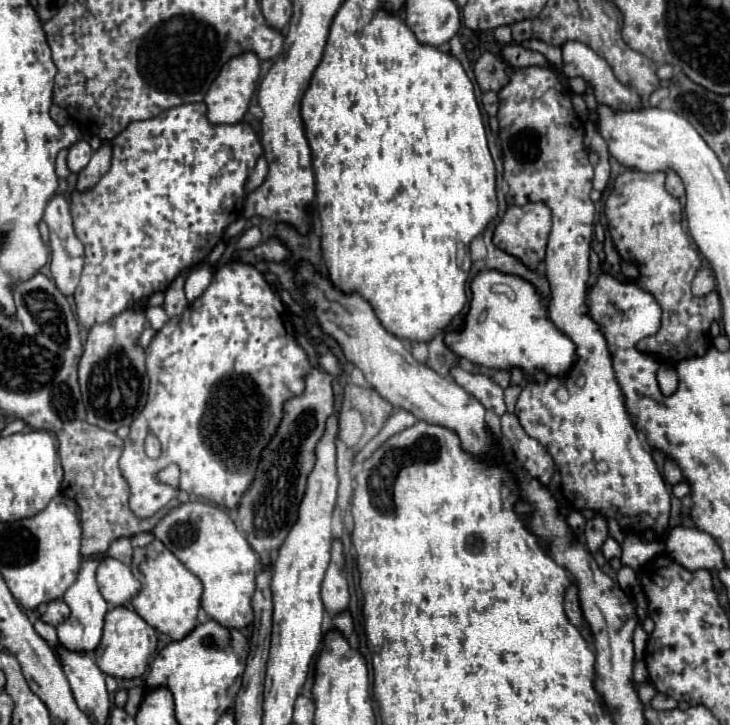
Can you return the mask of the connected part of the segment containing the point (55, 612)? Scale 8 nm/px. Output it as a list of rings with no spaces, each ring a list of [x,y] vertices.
[[[56,599],[56,601],[50,601],[48,603],[48,609],[46,613],[42,615],[42,619],[54,627],[58,627],[62,621],[66,621],[66,617],[70,615],[70,609],[68,605],[62,601],[62,599]]]

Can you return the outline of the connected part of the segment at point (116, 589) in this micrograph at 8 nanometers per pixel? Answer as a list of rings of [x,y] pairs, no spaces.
[[[106,557],[98,565],[96,581],[102,597],[114,607],[132,601],[140,591],[140,581],[132,575],[130,567],[112,557]]]

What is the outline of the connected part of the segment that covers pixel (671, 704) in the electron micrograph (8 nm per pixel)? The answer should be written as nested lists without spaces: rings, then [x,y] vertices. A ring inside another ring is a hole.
[[[658,693],[658,695],[650,701],[650,705],[652,705],[654,709],[674,709],[678,703],[676,703],[672,697],[668,697],[668,695],[664,695],[664,693]]]

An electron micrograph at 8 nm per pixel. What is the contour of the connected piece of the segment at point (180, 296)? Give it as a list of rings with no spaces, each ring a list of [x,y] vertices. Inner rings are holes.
[[[172,281],[170,287],[166,289],[166,301],[164,301],[164,311],[168,313],[168,317],[176,317],[182,315],[182,311],[188,307],[188,301],[180,289],[180,281]]]

